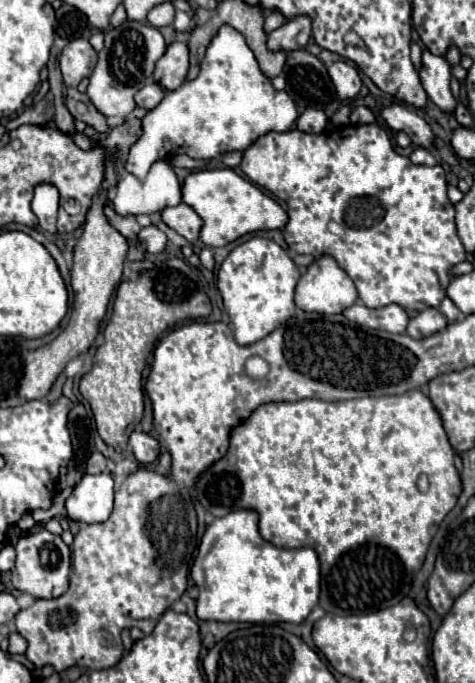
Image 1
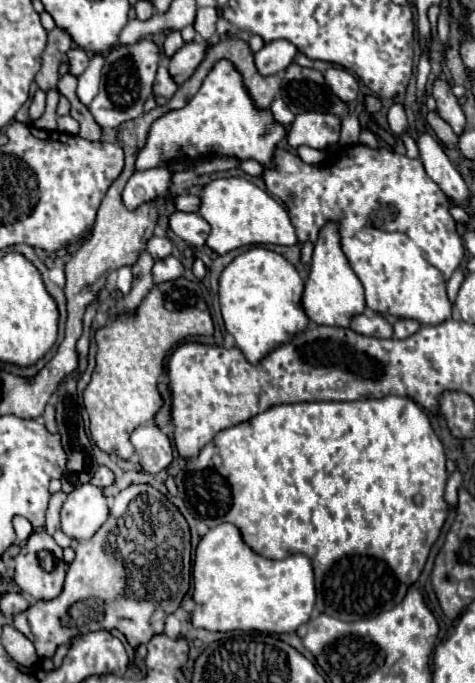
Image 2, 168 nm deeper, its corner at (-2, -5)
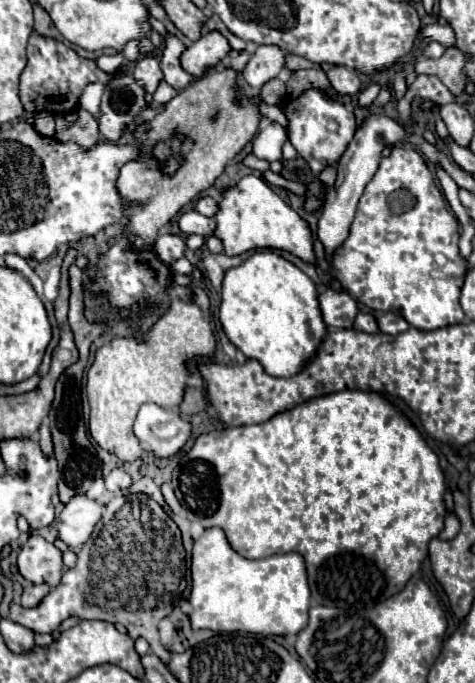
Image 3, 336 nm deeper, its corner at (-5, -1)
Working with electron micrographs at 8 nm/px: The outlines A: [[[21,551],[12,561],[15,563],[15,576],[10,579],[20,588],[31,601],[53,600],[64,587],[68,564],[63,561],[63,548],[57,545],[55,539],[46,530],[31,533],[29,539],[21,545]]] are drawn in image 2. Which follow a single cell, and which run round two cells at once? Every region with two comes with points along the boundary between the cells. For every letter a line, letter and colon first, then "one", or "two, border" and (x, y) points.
A: one

